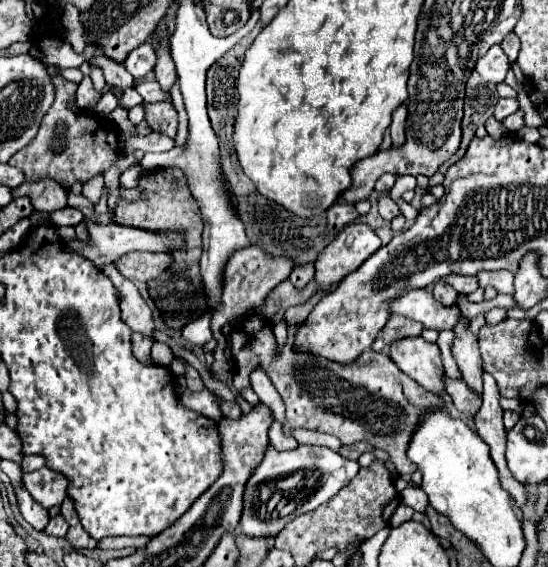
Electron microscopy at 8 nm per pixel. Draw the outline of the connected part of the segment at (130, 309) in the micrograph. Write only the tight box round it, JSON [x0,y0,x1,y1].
[102,263,156,337]

